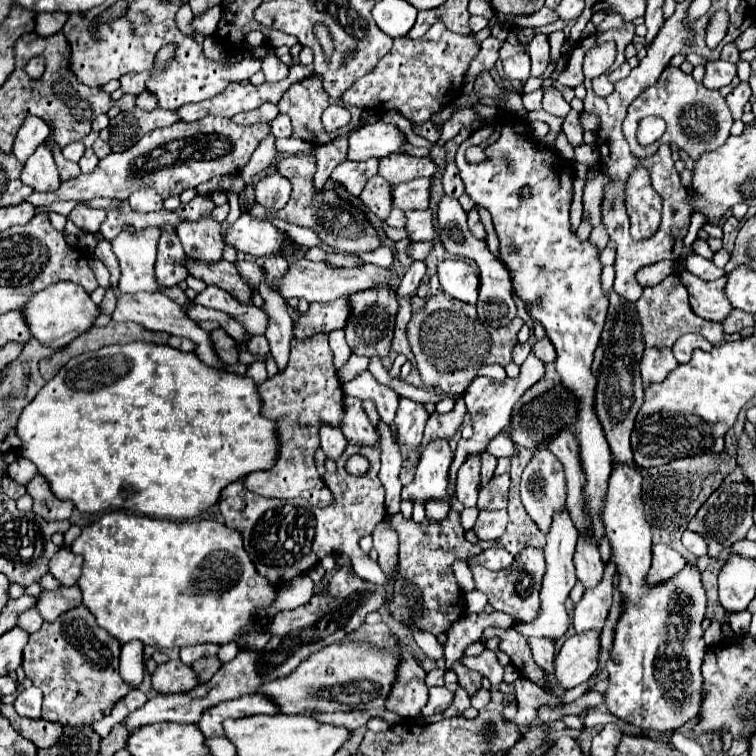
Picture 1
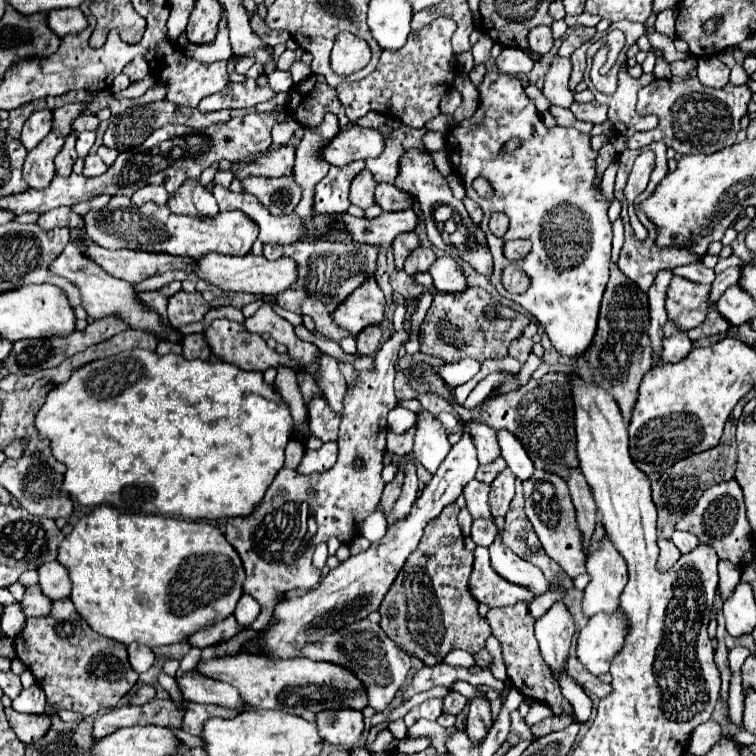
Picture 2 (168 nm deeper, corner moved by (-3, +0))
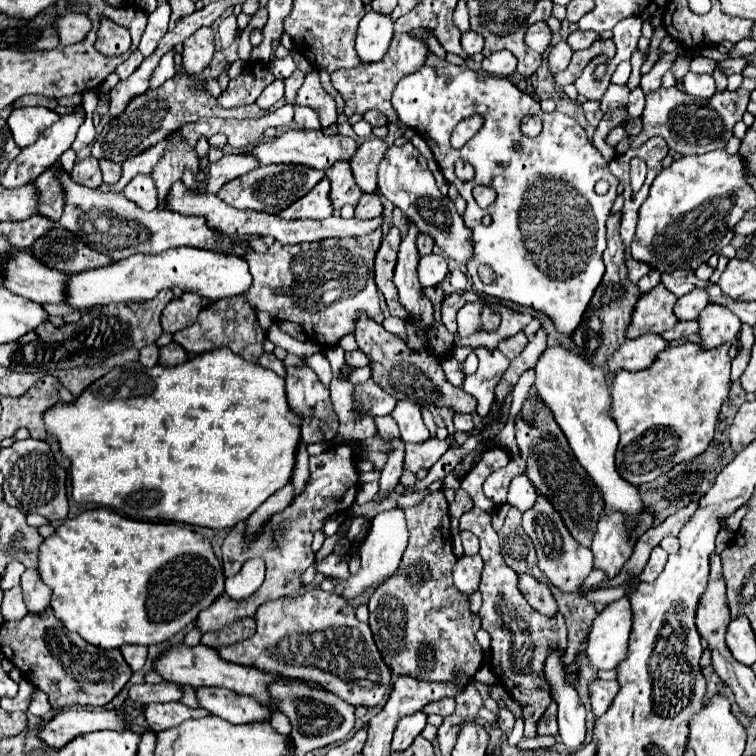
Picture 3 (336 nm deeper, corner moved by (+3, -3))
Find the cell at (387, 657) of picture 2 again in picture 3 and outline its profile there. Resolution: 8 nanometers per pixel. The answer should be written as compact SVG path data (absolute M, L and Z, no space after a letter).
M320 588L300 592L294 598L278 598L272 602L266 602L258 608L254 614L256 620L256 634L248 640L216 648L216 652L226 660L242 666L254 666L268 674L278 674L284 678L304 680L304 682L316 682L322 688L334 692L342 700L350 702L352 706L376 706L384 694L390 690L390 670L384 664L380 652L376 650L370 626L360 622L354 616L354 608L346 604L342 596L336 596L332 592L322 592Z

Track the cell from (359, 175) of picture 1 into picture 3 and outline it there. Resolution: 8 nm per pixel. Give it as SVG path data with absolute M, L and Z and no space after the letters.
M328 178L320 180L304 198L296 200L290 208L284 208L278 212L284 220L296 220L296 218L312 218L312 220L324 220L332 216L332 202L330 202L330 182Z

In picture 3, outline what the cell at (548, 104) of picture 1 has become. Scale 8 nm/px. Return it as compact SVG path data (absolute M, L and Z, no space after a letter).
M560 40L548 54L548 62L550 62L550 72L560 72L566 70L566 66L570 64L574 50L568 46L566 40Z

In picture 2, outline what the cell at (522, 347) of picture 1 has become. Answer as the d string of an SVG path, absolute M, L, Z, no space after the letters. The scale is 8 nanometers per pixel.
M518 337L518 339L514 339L512 341L512 345L510 345L510 355L514 357L514 359L518 359L520 363L524 363L526 359L528 359L528 355L532 353L532 339L528 339L528 337Z

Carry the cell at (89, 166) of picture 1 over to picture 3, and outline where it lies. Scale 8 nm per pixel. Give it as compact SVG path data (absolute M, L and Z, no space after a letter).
M92 156L74 164L70 176L72 176L74 182L78 182L82 186L88 186L88 188L100 188L102 186L102 174L100 174L98 160L92 158Z

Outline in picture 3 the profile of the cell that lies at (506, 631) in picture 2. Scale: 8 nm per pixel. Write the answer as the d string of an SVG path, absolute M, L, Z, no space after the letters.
M472 508L460 518L460 530L468 530L480 538L480 556L484 558L484 572L482 572L482 628L492 636L492 670L496 678L504 684L506 692L520 702L524 708L524 726L526 736L536 736L536 724L546 712L548 704L552 702L550 684L546 684L544 676L544 662L550 654L550 648L566 650L566 626L564 618L558 614L554 620L538 614L518 590L518 574L510 570L500 554L498 534L490 524L490 514Z

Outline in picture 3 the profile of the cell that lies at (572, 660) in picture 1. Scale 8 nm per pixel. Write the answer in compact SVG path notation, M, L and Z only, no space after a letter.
M624 596L610 602L594 620L588 634L586 656L598 670L612 670L626 658L628 636L632 630L632 608Z

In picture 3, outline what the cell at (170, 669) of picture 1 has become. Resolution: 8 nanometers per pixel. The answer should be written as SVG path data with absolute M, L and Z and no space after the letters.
M198 688L196 694L202 708L232 724L252 724L270 720L272 716L270 706L254 700L252 696L230 692L226 688Z

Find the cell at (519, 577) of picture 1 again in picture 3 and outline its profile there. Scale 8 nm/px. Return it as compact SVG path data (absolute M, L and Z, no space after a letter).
M480 554L458 558L458 562L456 562L456 566L454 566L454 572L452 572L452 576L454 576L454 586L456 586L460 592L464 592L464 594L470 596L470 594L478 588L478 584L480 584L482 568L484 568L484 564L482 564Z

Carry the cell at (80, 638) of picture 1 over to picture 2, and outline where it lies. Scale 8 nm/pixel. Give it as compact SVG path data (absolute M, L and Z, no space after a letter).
M70 599L54 601L48 617L28 619L24 631L14 639L18 659L32 671L36 683L46 693L46 715L62 709L98 715L110 711L134 687L138 673L128 663L126 647L110 637L98 635L76 613Z

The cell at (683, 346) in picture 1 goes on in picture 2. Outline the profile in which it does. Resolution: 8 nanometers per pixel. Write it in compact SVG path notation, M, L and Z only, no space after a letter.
M676 333L670 339L664 339L664 351L662 351L662 361L664 363L678 363L682 361L690 351L692 351L692 339L686 333Z

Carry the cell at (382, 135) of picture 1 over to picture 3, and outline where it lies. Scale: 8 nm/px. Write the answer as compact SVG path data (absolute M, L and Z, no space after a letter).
M288 128L280 136L256 144L250 152L260 164L306 164L310 168L326 172L336 160L350 160L356 152L356 142L352 138L344 136L326 136L322 130L300 130L300 128Z

